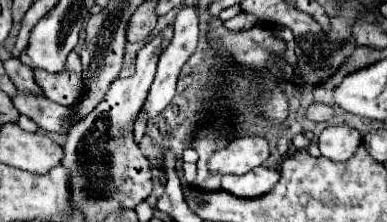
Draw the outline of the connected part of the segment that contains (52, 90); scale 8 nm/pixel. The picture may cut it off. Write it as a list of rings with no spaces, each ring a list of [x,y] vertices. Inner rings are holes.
[[[72,52],[68,56],[68,64],[66,64],[66,72],[62,74],[48,74],[42,70],[34,72],[38,86],[44,90],[44,94],[54,100],[60,102],[62,106],[76,106],[82,100],[82,94],[86,94],[86,86],[82,86],[82,64],[80,64],[80,56],[76,52]]]

